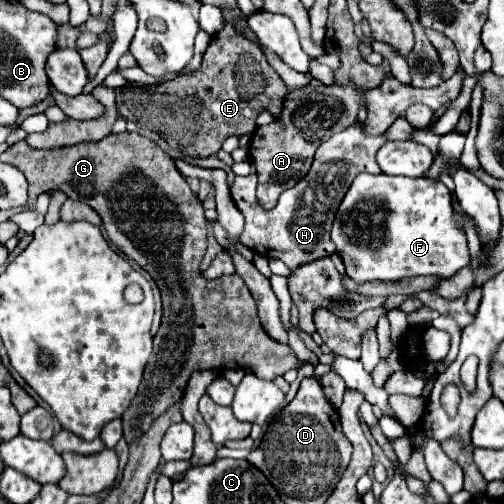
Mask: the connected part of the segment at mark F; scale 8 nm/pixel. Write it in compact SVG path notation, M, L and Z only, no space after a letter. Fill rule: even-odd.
M387 174L355 176L333 220L331 240L343 258L347 274L355 282L431 274L449 278L469 264L467 238L453 220L449 188L429 178Z

